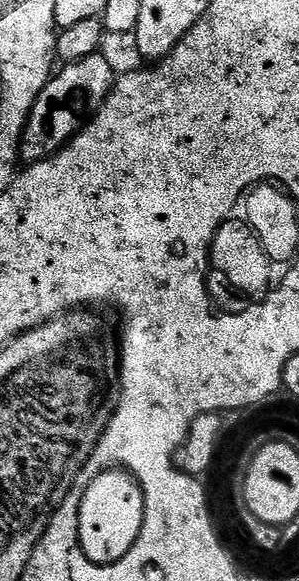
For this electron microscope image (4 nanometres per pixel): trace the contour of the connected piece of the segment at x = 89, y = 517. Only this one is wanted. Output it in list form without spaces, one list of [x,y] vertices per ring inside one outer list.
[[[111,468],[97,476],[86,490],[79,512],[79,540],[85,555],[98,565],[122,559],[139,538],[144,510],[143,490],[128,470]]]

